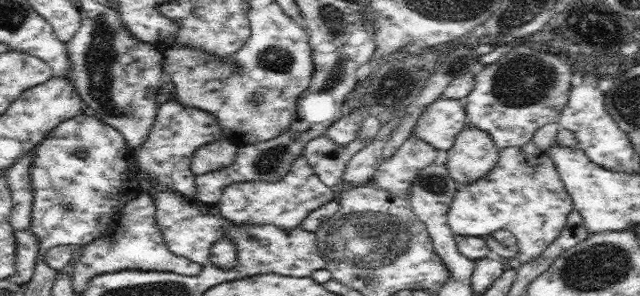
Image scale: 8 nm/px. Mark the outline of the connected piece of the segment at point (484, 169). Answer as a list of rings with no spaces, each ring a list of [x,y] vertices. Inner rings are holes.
[[[468,125],[458,134],[452,148],[447,150],[445,166],[457,185],[470,185],[490,172],[499,152],[488,132]]]

